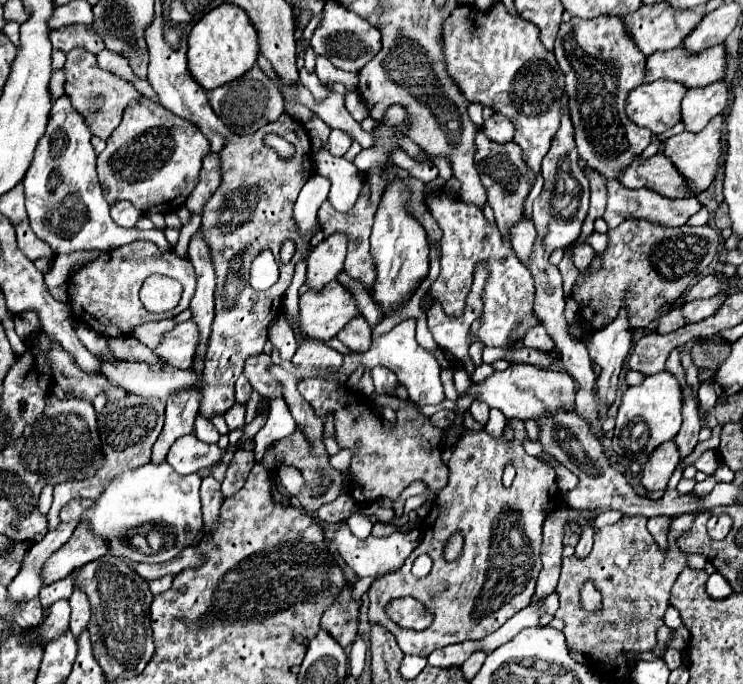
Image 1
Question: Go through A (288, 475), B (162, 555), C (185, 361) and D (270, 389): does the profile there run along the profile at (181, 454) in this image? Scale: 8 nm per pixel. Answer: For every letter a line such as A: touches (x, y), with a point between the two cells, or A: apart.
A: apart
B: touches (176, 471)
C: apart
D: apart

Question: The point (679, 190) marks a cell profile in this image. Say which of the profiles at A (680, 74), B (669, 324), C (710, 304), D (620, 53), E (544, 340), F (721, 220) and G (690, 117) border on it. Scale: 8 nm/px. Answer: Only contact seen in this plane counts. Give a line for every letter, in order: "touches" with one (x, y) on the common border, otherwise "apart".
A: apart
B: apart
C: apart
D: touches (627, 167)
E: apart
F: apart
G: apart

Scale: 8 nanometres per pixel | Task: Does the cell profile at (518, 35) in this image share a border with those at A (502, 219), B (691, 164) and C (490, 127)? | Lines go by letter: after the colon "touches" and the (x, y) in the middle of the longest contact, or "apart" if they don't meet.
A: touches (523, 156)
B: apart
C: touches (509, 120)

